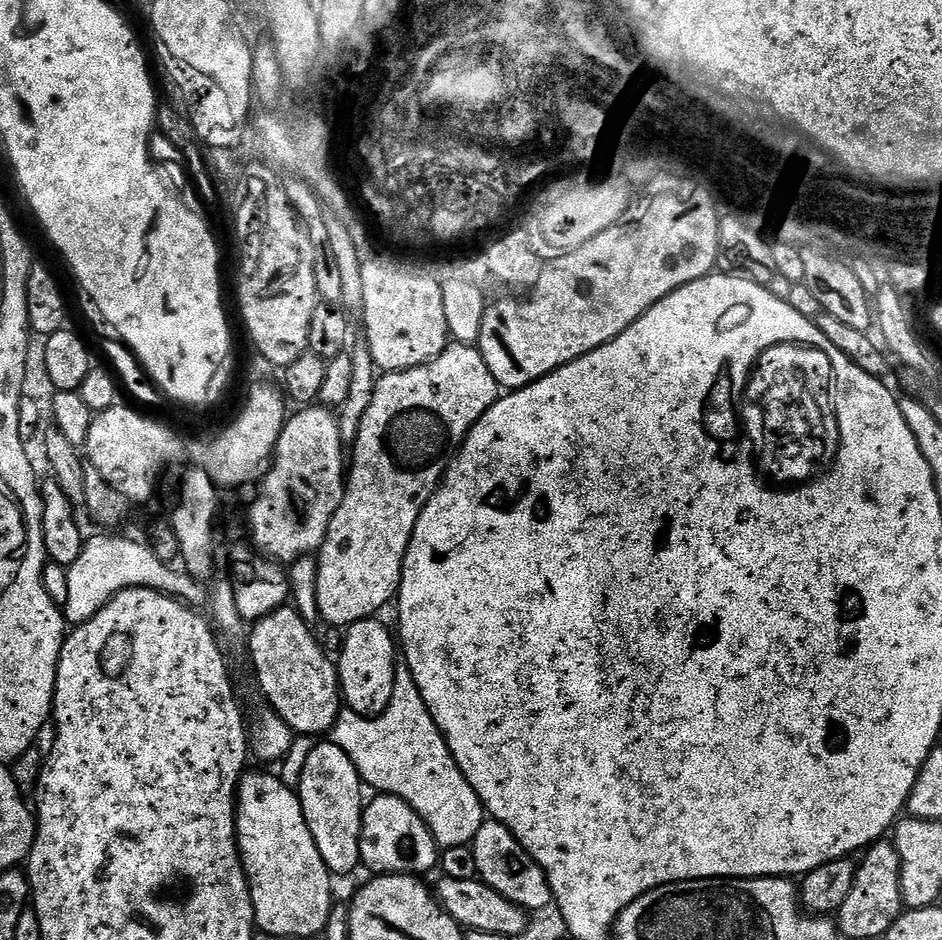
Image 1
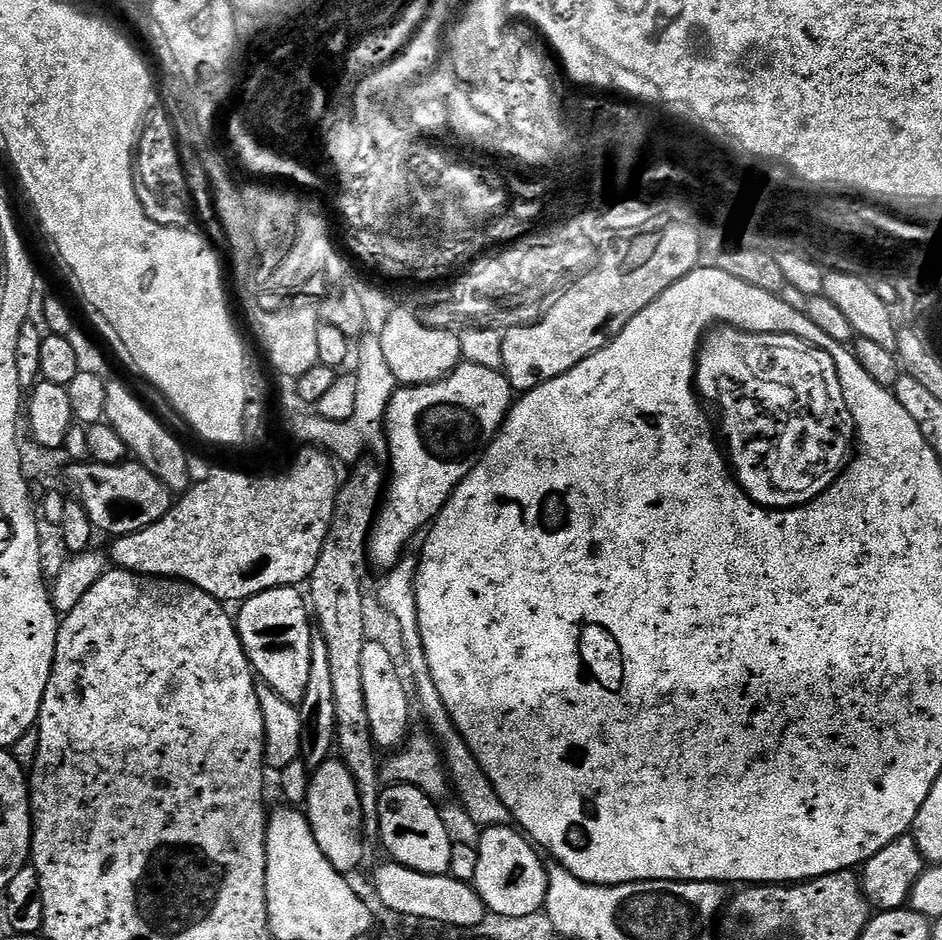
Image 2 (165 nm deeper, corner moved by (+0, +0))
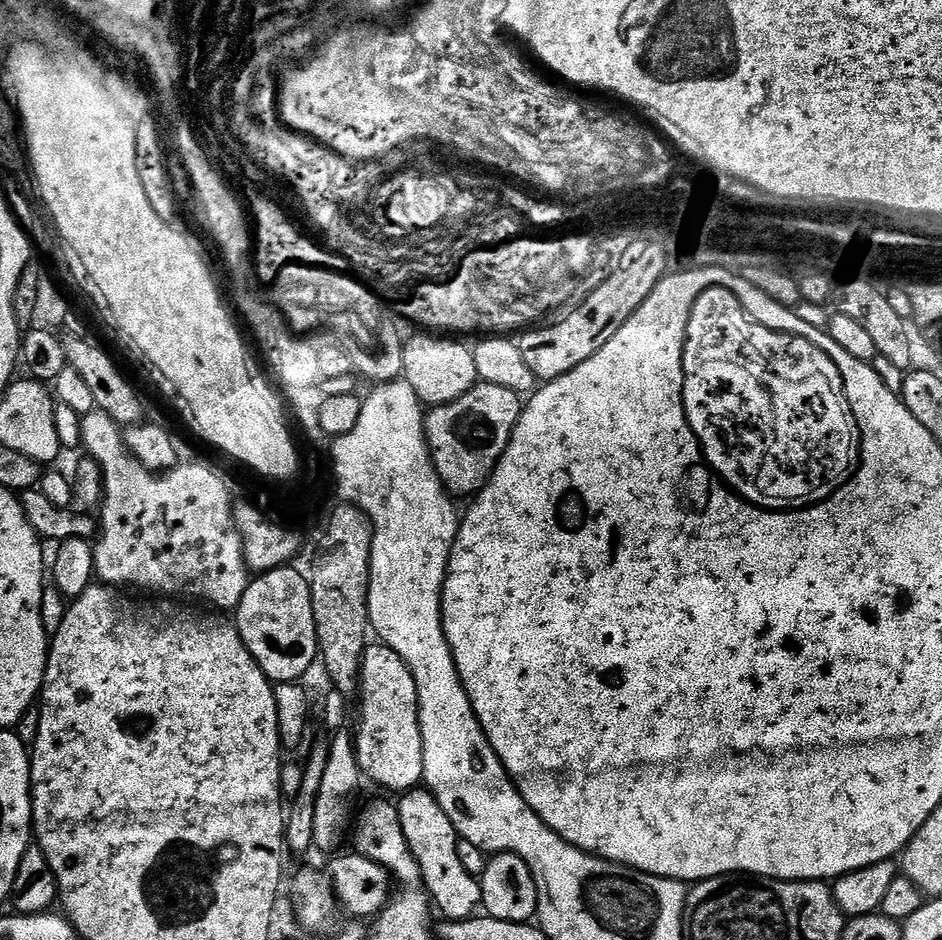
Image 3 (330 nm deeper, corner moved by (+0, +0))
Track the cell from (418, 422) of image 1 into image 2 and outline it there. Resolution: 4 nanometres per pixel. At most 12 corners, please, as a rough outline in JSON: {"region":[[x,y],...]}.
{"region":[[467,362],[397,387],[366,552],[393,568],[496,437],[514,389]]}

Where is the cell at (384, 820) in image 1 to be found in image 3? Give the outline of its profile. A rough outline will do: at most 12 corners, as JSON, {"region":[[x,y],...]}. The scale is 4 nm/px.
{"region":[[417,786],[396,804],[430,900],[477,915],[480,881],[458,859],[446,810]]}

